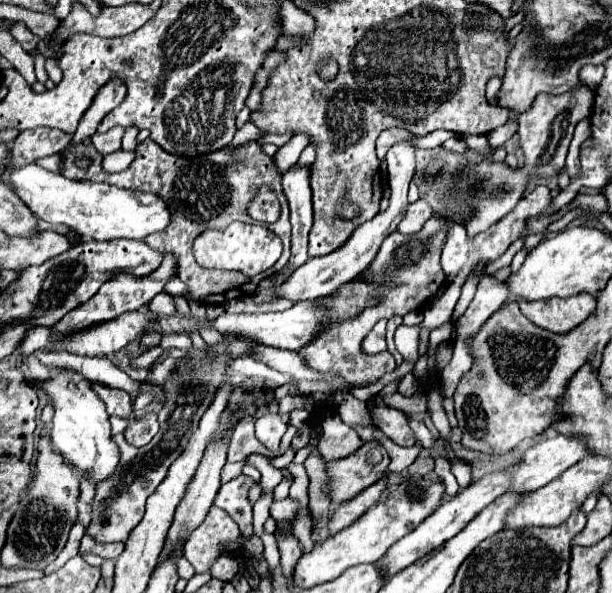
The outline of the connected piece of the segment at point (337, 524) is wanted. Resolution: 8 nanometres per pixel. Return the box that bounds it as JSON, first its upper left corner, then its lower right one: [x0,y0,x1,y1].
[328,474,388,536]

